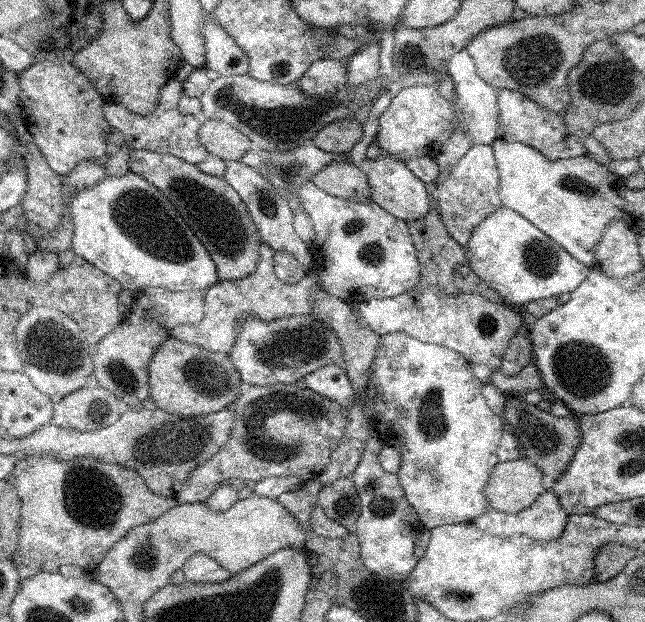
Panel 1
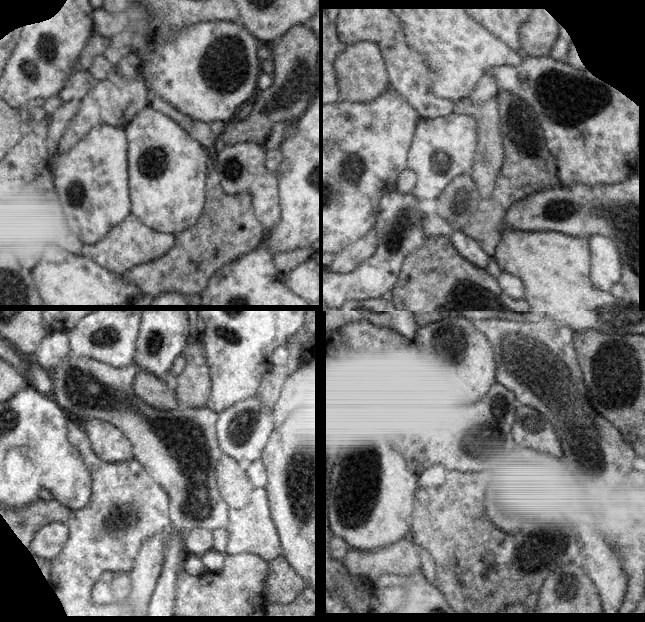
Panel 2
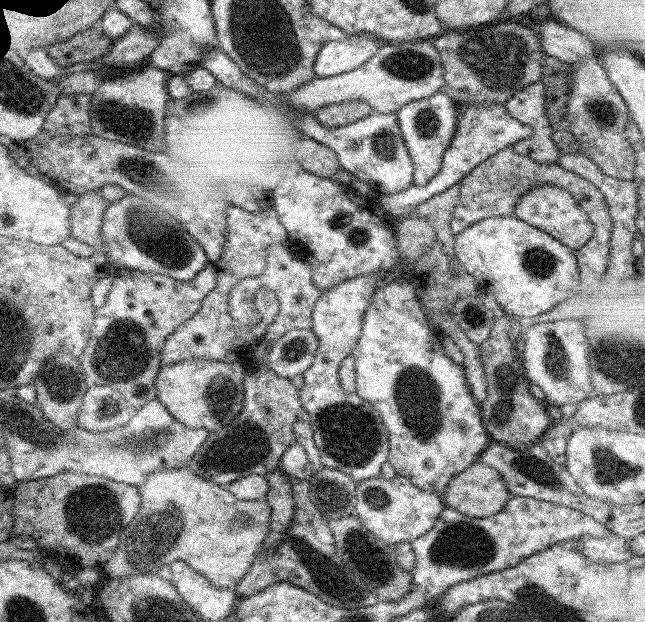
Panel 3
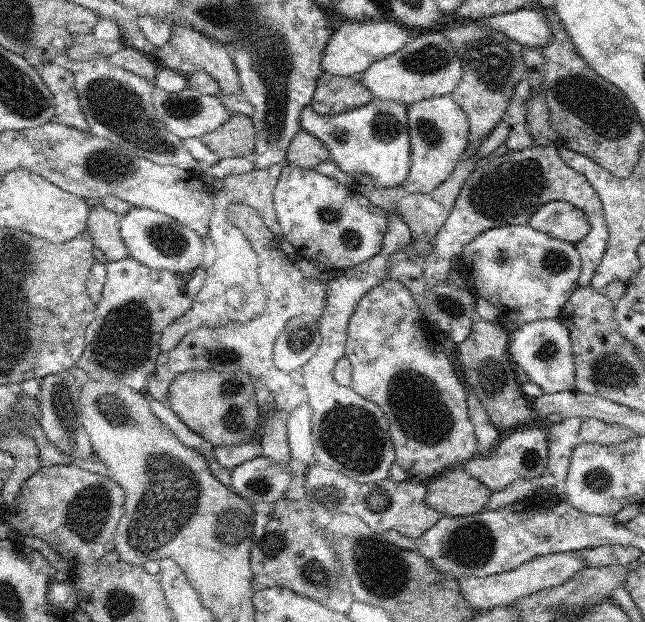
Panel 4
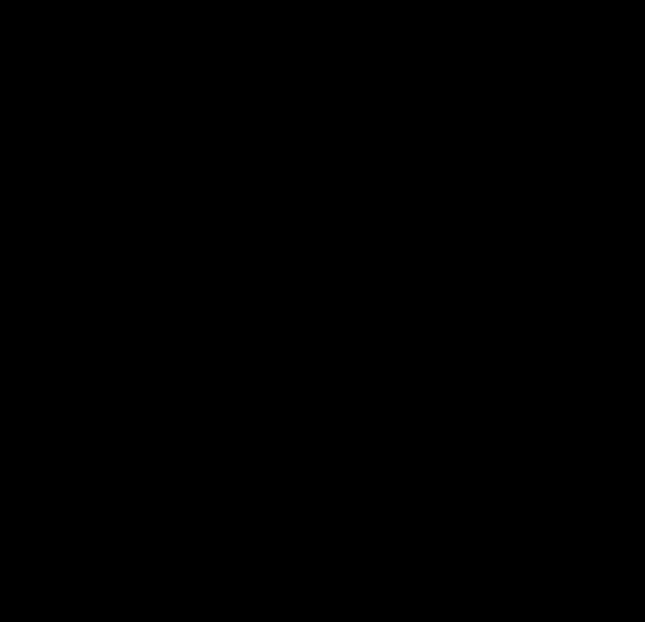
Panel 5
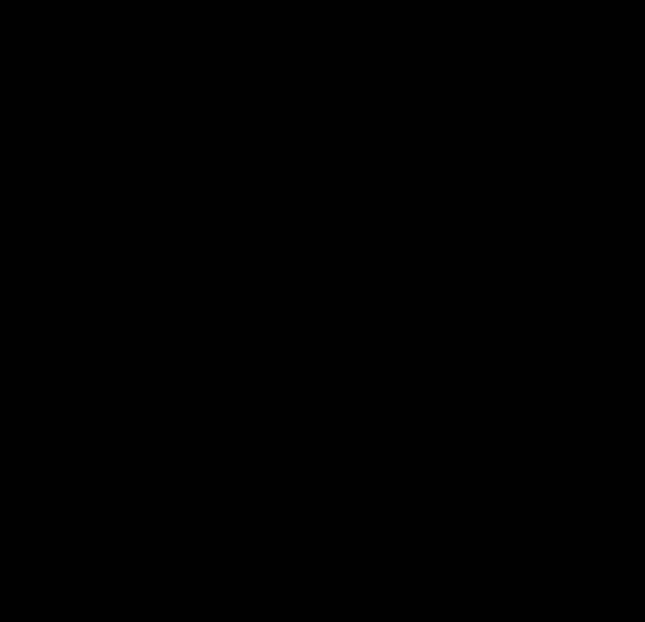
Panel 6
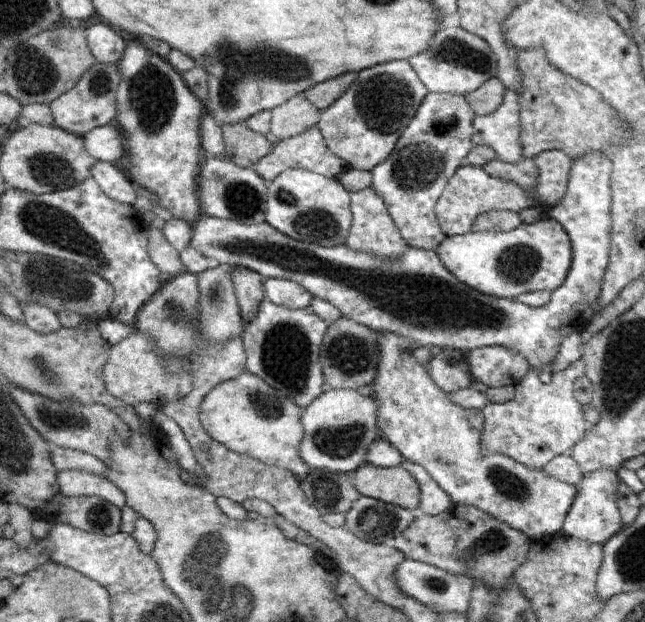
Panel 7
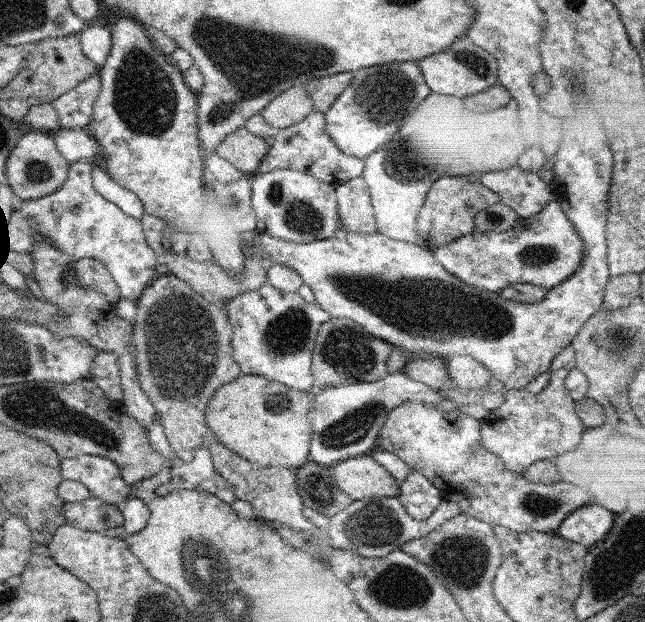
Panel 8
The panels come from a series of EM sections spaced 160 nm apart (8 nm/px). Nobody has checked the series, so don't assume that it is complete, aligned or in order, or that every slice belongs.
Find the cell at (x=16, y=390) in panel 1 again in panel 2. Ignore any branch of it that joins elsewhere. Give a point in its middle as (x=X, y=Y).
(x=602, y=564)

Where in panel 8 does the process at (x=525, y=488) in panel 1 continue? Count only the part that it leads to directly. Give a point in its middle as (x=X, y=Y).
(x=362, y=478)

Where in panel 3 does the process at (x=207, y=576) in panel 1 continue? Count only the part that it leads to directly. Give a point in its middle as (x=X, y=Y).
(x=212, y=604)

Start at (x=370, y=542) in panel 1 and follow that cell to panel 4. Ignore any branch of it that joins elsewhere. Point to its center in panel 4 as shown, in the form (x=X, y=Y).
(x=401, y=506)

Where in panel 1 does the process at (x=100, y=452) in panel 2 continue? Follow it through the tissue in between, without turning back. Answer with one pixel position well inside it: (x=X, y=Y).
(x=326, y=76)

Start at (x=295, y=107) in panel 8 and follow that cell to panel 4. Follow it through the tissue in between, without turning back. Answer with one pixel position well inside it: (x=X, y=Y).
(x=307, y=152)

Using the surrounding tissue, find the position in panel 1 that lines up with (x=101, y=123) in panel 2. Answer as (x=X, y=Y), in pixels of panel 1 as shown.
(x=596, y=238)

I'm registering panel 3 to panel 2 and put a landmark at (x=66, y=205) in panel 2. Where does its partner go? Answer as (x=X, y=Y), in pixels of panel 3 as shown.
(x=549, y=162)

